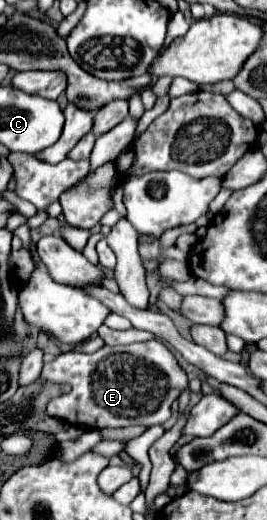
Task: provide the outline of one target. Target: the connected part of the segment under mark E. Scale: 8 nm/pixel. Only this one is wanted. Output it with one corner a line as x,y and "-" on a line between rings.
153,338
129,346
103,346
93,354
65,352
43,366
43,374
55,384
69,384
71,392
51,400
47,412
73,426
83,428
119,428
165,424
171,416
171,404
187,388
189,380
169,348

